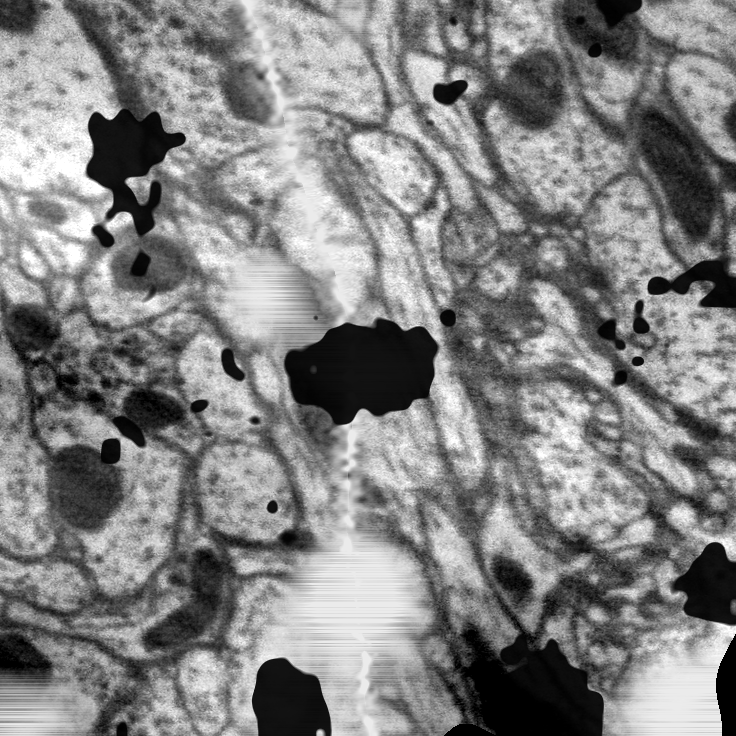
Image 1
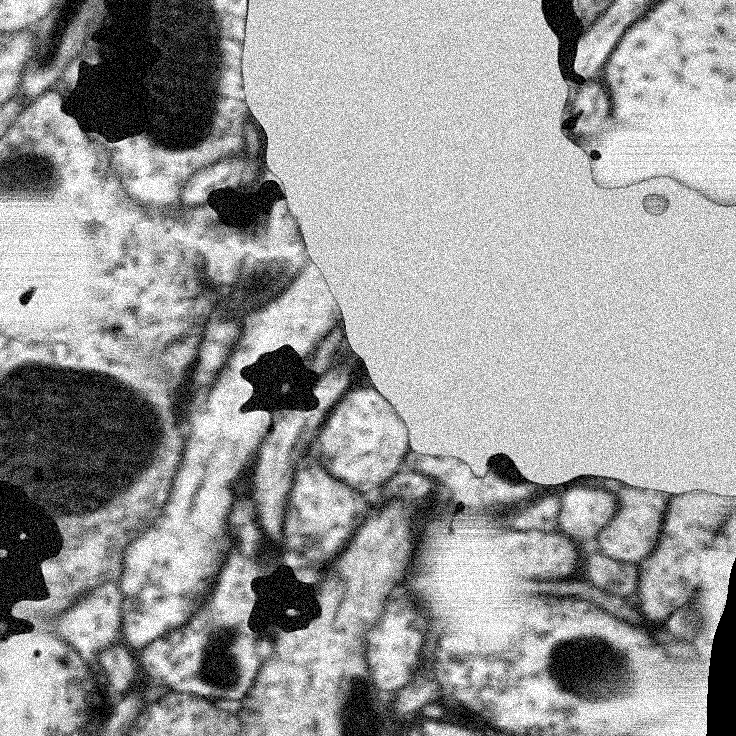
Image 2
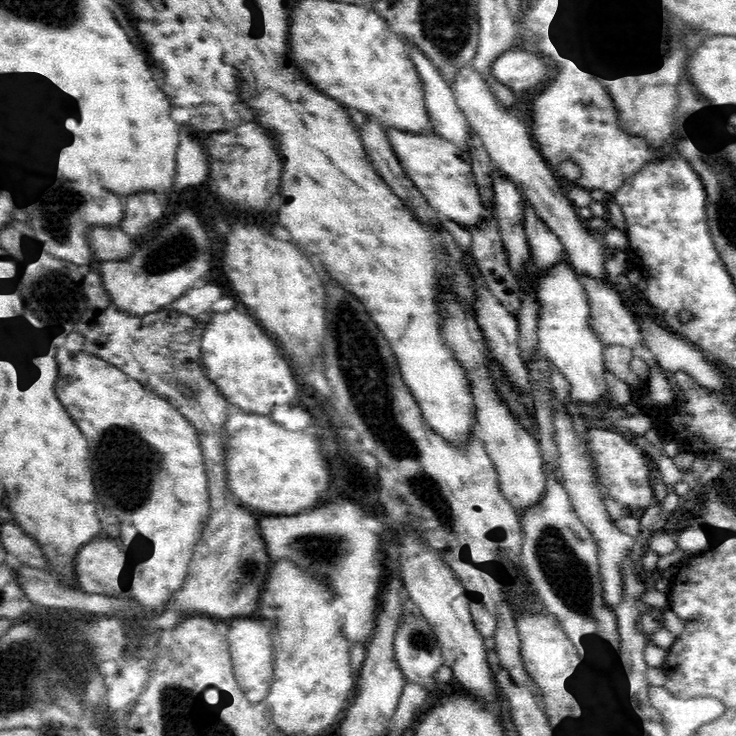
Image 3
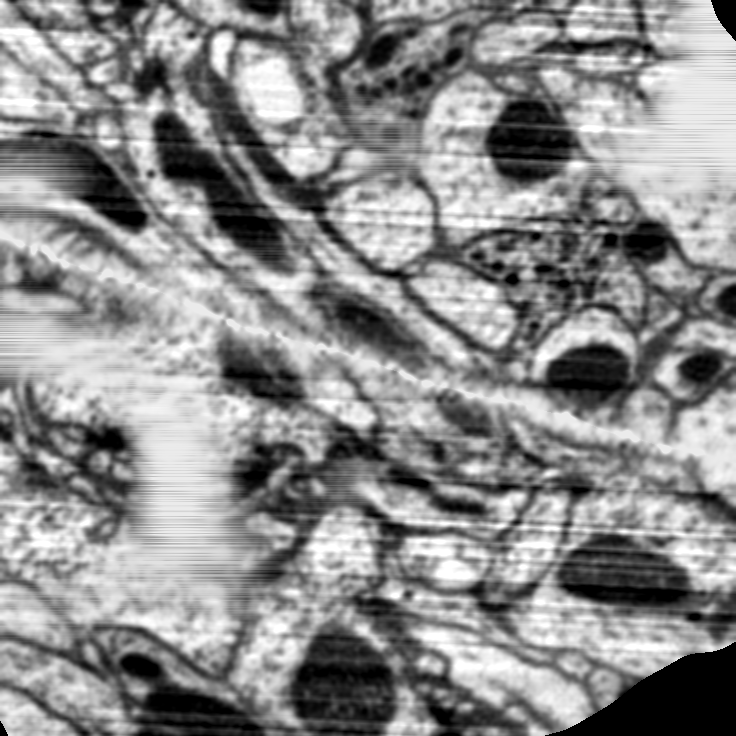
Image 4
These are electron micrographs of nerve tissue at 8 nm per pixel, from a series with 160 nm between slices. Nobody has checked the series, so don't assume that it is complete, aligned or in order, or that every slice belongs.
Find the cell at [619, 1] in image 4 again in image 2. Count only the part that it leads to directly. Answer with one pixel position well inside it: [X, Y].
[631, 536]

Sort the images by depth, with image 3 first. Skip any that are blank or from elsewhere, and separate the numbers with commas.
3, 1, 4, 2

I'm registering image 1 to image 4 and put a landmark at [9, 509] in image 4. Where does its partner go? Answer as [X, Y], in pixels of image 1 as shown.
[735, 422]

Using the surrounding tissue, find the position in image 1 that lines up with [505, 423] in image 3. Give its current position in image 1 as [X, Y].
[462, 441]

